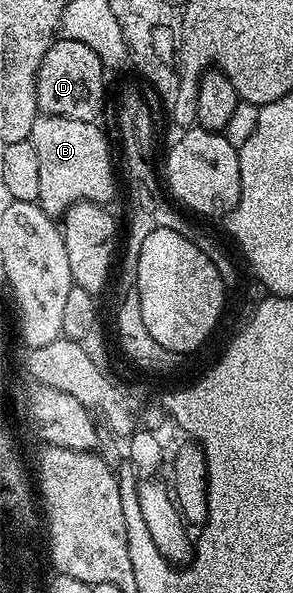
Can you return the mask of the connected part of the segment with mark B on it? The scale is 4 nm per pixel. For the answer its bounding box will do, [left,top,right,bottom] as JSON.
[29,116,117,215]

